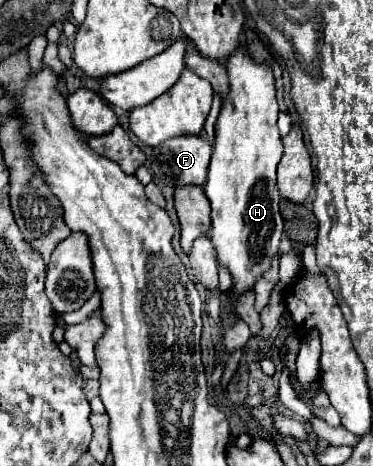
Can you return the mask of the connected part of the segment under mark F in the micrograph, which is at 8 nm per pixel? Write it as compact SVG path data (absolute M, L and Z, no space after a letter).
M193 135L169 139L151 153L151 173L159 185L203 185L213 147Z

